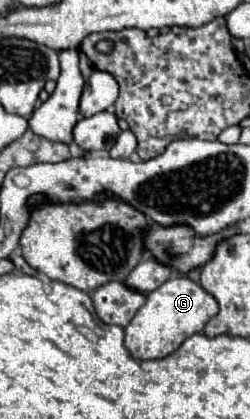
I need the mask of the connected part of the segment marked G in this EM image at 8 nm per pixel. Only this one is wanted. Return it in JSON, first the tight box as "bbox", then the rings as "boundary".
{"bbox":[125,277,219,359],"boundary":[[[175,277],[165,281],[161,287],[147,295],[145,305],[135,313],[131,323],[125,327],[125,347],[137,359],[161,359],[173,353],[185,337],[201,333],[211,317],[215,317],[219,305],[211,293],[189,277]]]}

